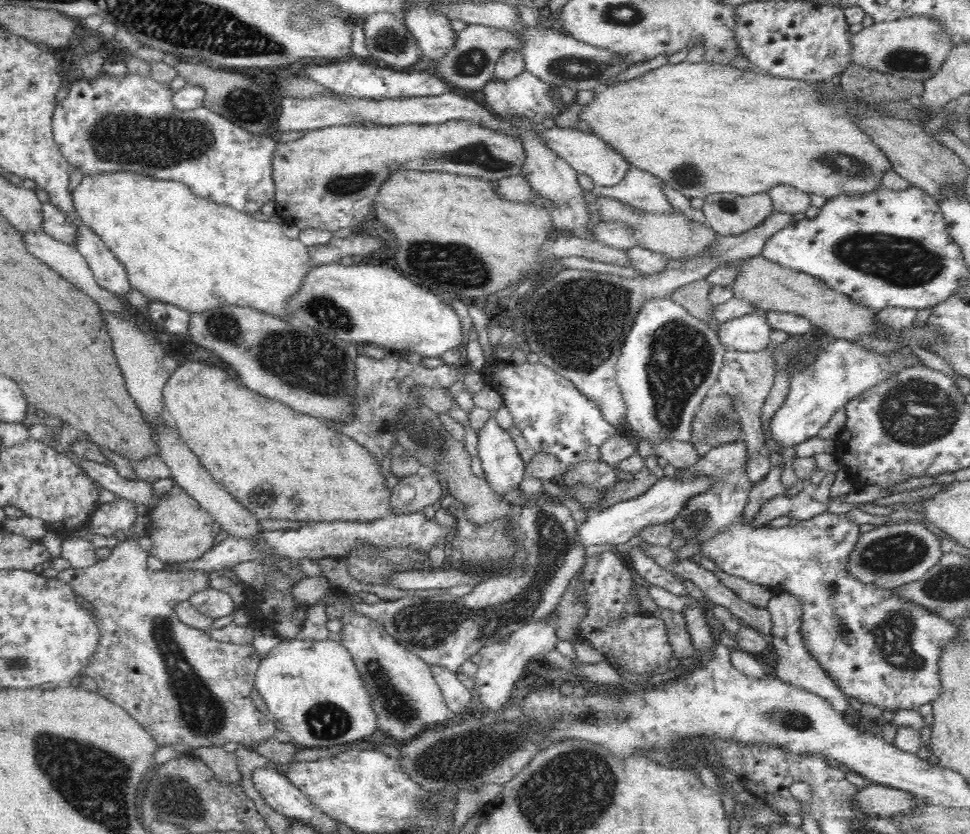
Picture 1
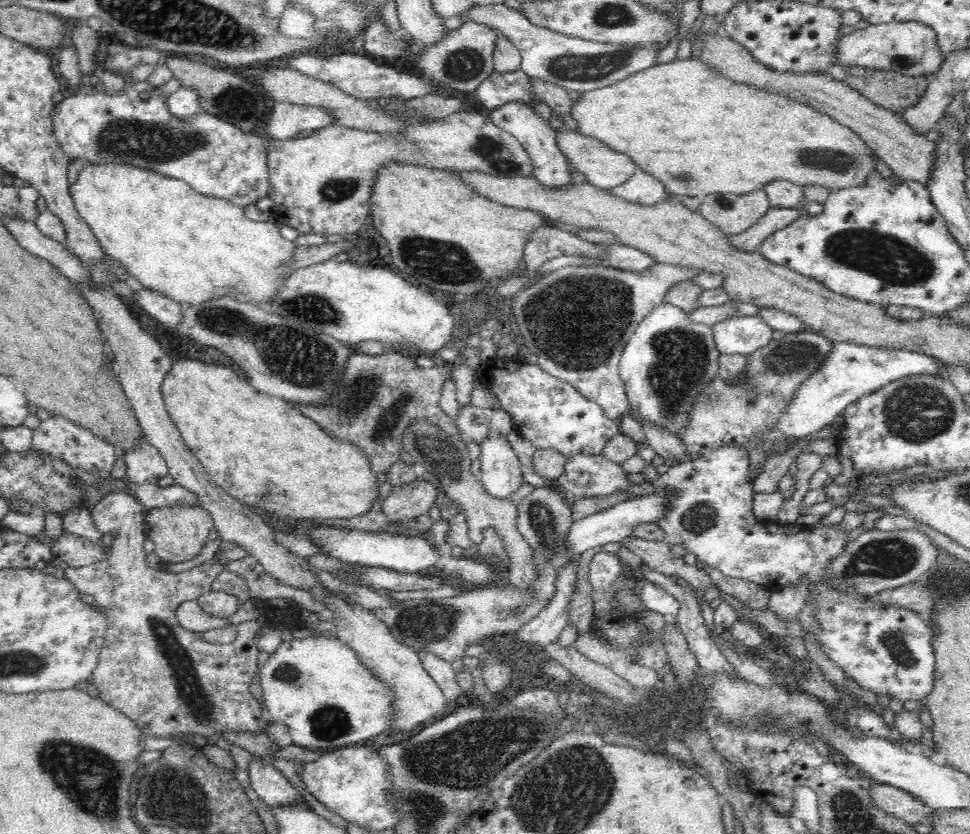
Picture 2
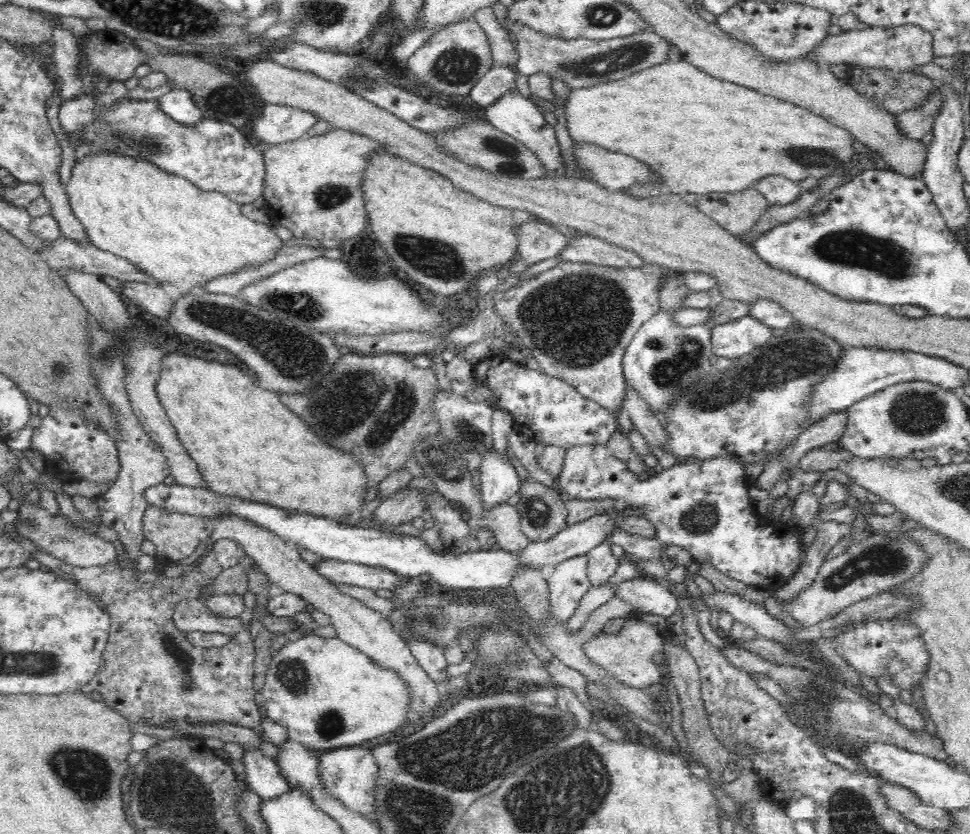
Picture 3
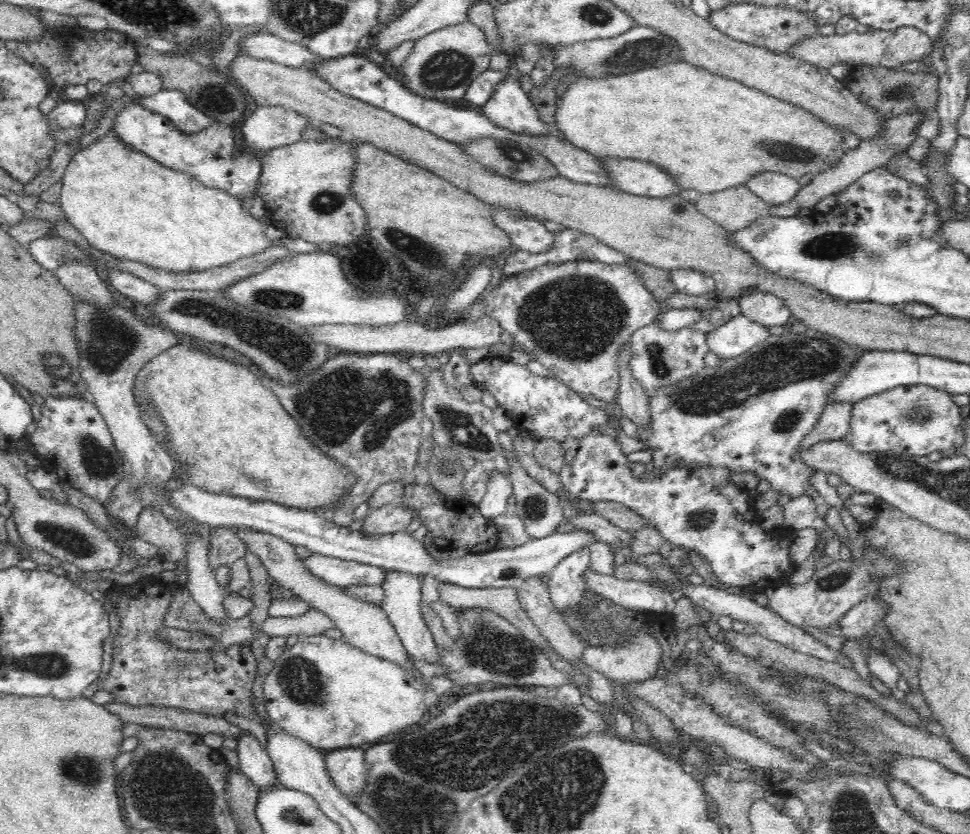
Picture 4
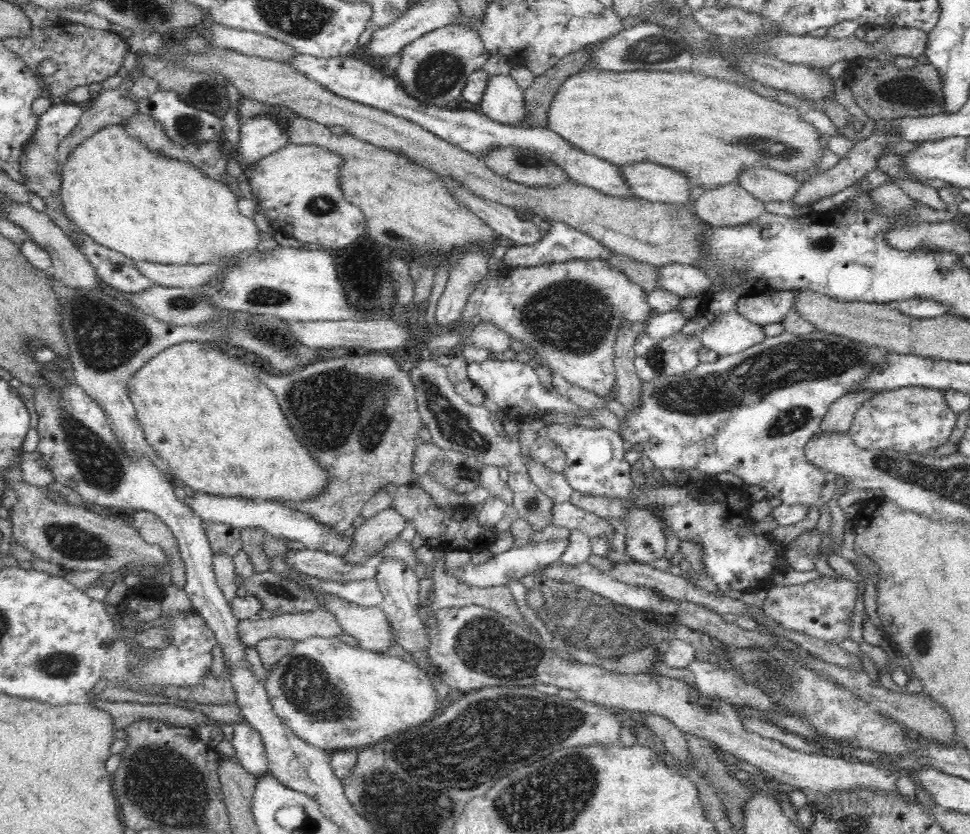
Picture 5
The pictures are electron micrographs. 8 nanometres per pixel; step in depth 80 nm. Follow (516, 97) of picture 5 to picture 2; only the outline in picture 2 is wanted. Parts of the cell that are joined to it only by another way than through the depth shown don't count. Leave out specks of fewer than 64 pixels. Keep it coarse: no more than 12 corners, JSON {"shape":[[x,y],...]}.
{"shape":[[521,103],[492,111],[527,150],[540,186],[574,186],[556,129]]}

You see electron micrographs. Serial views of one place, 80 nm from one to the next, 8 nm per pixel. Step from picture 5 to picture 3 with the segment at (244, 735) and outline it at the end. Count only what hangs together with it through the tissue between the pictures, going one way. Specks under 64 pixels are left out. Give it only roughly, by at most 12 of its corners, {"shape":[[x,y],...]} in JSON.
{"shape":[[261,750],[244,756],[246,784],[262,801],[293,790]]}

